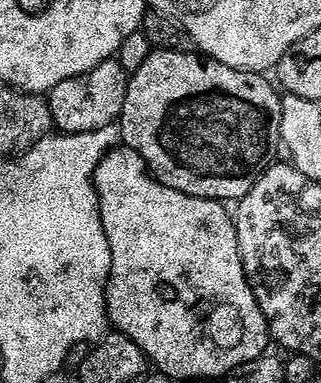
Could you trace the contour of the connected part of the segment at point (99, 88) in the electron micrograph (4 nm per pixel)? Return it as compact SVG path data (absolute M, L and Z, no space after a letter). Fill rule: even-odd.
M108 60L81 76L61 80L61 84L57 84L46 95L54 129L65 134L80 134L116 121L125 104L128 77L128 71L121 68L118 60Z

